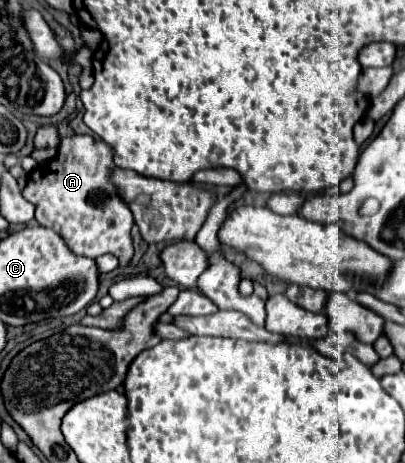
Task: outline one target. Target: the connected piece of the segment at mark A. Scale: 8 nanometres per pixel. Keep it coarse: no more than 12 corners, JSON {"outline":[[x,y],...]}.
{"outline":[[73,135],[23,189],[73,253],[131,263],[113,151]]}

